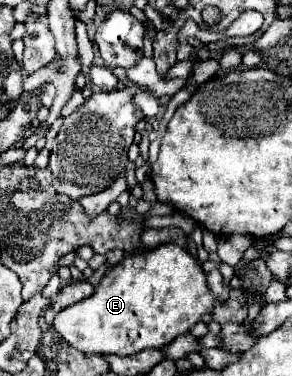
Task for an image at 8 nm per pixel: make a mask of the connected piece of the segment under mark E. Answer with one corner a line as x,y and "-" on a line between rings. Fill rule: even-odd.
166,244
154,250
140,250
140,254
130,254
120,264
112,266
96,286
94,294
62,310
52,326
70,346
86,354
130,356
140,352
140,348
164,348
176,336
188,334
204,314
212,312
214,302
216,298
206,284
206,274
200,264
196,264
196,260
178,244

